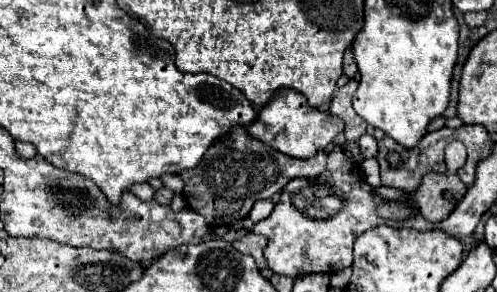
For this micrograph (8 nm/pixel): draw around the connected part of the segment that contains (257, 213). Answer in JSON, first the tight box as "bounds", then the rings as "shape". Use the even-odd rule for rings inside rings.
{"bounds":[249,200,273,224],"shape":[[[261,200],[261,202],[257,202],[257,204],[253,206],[253,210],[251,210],[251,214],[249,214],[249,220],[251,220],[253,224],[257,224],[257,222],[265,220],[265,218],[271,214],[271,210],[273,210],[273,202],[271,202],[271,200]]]}

